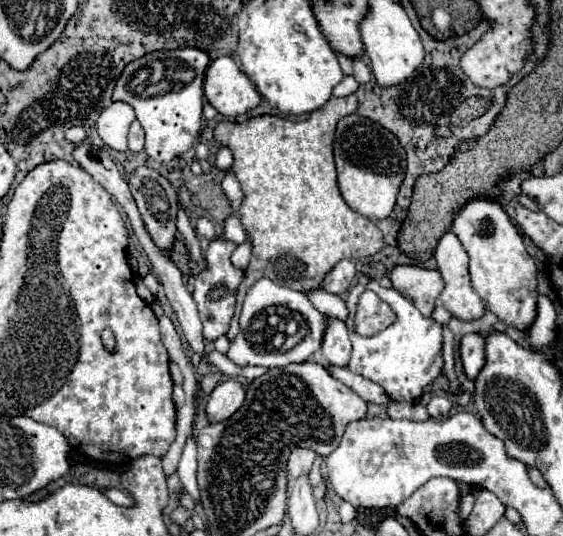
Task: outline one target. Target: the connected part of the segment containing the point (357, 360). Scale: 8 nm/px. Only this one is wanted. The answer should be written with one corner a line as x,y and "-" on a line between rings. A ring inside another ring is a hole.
370,281
366,285
354,285
348,295
346,295
346,307
348,318
346,326
350,331
350,341
352,341
352,357
348,363
348,369
364,379
370,379
384,387
388,397
392,401
406,401
406,403
418,403
424,395
424,387
432,383
440,371
442,371
442,325
436,323
432,317
422,317
422,313
412,305
412,301
404,299
396,289
384,289
378,285
378,281
-
372,289
382,301
386,301
394,313
396,313
396,323
390,325
388,329
380,331
374,337
360,337
356,335
352,321
356,313
356,303
362,291

